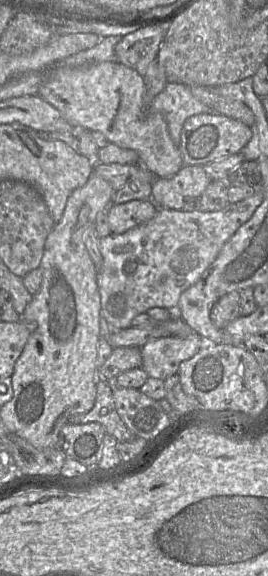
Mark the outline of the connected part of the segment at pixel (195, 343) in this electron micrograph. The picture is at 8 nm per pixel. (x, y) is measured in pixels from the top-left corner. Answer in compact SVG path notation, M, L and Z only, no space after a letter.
M197 333L186 338L160 337L141 348L142 369L149 377L165 381L177 374L180 363L193 357L204 346Z

